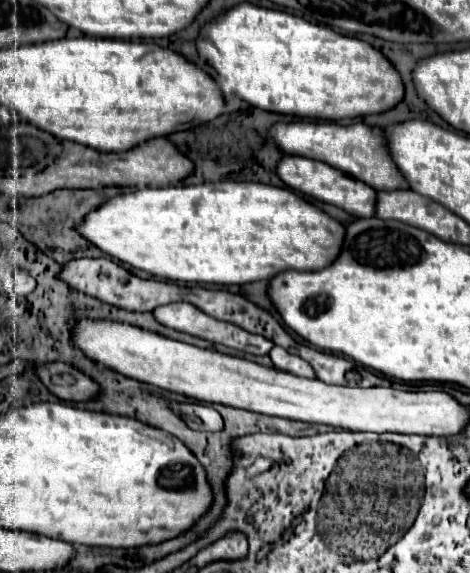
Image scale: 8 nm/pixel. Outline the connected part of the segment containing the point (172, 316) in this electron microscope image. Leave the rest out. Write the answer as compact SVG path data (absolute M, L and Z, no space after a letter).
M174 302L174 304L166 304L166 306L160 306L154 310L154 316L160 324L168 326L168 328L174 328L174 330L180 330L180 332L188 332L192 336L198 336L198 338L204 338L204 340L210 340L214 344L226 344L226 346L232 346L236 350L244 350L248 354L256 354L256 356L264 356L270 352L270 348L274 346L272 340L260 336L260 334L252 334L252 332L246 332L244 328L236 326L236 324L228 324L228 322L222 322L222 320L216 320L204 312L200 312L196 306L192 304L186 304L186 302Z

